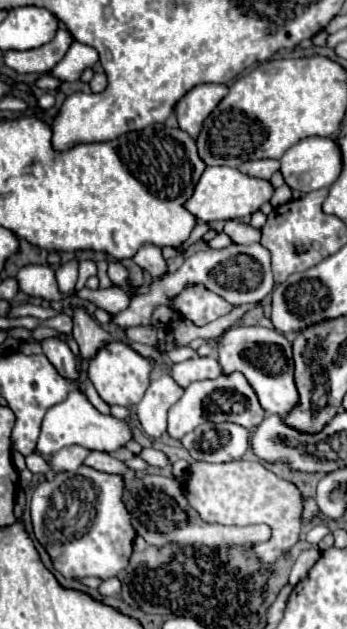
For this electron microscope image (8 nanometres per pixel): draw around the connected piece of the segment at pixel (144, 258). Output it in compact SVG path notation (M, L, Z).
M154 245L142 247L136 253L134 263L140 265L142 269L146 269L154 279L162 279L166 275L166 271L168 271L168 265L166 265L166 261L162 257L162 251L158 247L154 247Z

